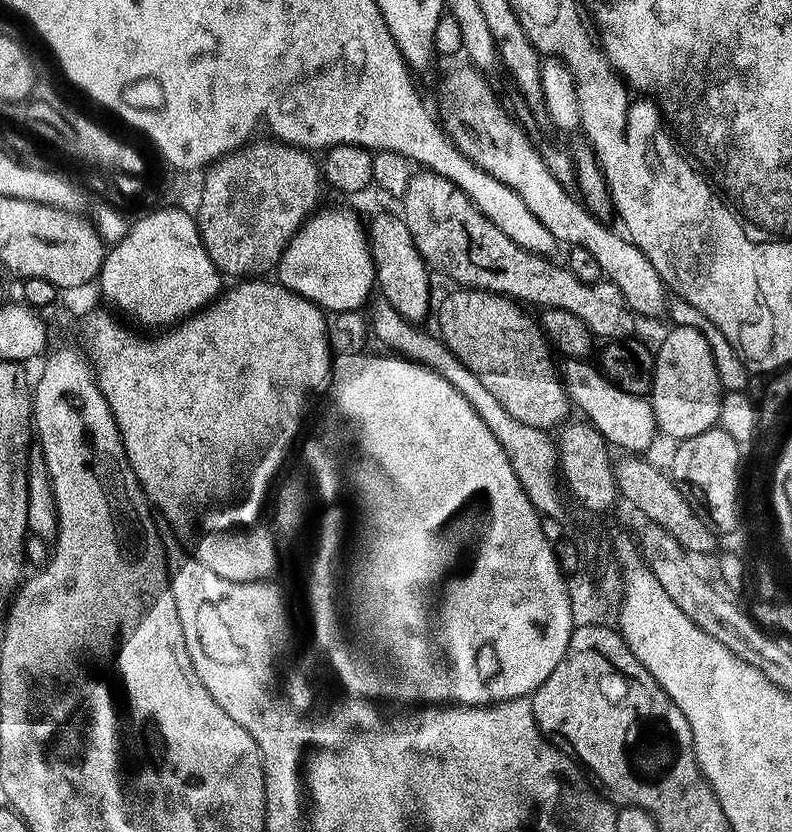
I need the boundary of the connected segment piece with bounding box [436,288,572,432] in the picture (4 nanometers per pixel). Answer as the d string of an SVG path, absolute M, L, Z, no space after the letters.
M454 288L439 306L437 303L436 314L437 310L437 331L444 344L512 418L547 432L569 419L572 404L559 367L551 359L550 342L539 321L528 315L527 309L500 293Z

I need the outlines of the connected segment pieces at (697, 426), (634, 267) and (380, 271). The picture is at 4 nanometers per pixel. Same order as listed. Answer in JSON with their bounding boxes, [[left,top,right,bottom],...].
[[650,326,722,442],[438,66,670,317],[367,212,432,324]]

